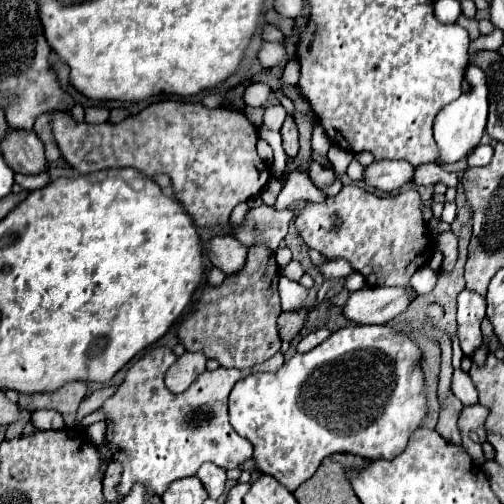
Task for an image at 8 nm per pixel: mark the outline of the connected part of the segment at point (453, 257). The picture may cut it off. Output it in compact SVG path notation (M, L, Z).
M445 231L435 241L437 241L437 249L443 253L443 265L441 265L443 271L441 273L449 273L457 261L457 237L453 231Z

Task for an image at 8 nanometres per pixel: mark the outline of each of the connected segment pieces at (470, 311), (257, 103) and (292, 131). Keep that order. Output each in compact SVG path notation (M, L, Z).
M463 289L457 297L457 335L467 357L481 345L481 321L485 317L485 297Z
M253 83L245 89L243 93L243 101L249 105L249 107L261 107L271 95L271 87L265 85L265 83Z
M287 115L283 127L281 127L281 137L283 137L283 149L287 153L287 157L297 157L299 153L299 131L297 131L297 125L293 121L291 115Z

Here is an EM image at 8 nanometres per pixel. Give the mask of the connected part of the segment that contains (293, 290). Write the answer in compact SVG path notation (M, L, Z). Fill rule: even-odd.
M281 277L281 281L279 281L279 295L281 295L283 311L293 311L293 309L305 307L307 289L301 287L301 285L295 283L295 281L289 281L289 279Z

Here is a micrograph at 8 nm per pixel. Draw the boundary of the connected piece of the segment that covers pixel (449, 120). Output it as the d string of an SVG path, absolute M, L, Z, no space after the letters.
M469 67L465 79L467 79L467 91L453 103L445 105L435 117L435 141L441 151L439 163L455 163L467 157L467 153L479 145L481 135L485 131L487 111L489 111L489 89L485 73L477 67Z

